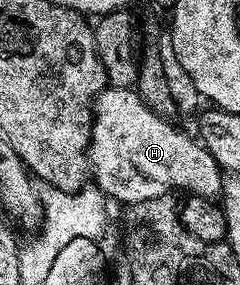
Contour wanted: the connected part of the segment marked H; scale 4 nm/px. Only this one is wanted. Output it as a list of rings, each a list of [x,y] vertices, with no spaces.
[[[107,86],[105,91],[98,94],[92,104],[94,121],[90,133],[90,170],[97,190],[106,196],[107,200],[114,199],[121,205],[133,205],[140,201],[159,198],[161,195],[186,191],[190,195],[199,195],[201,199],[214,201],[222,194],[223,168],[218,166],[212,153],[197,138],[177,131],[170,124],[169,118],[156,114],[138,96],[137,90],[129,87]]]

